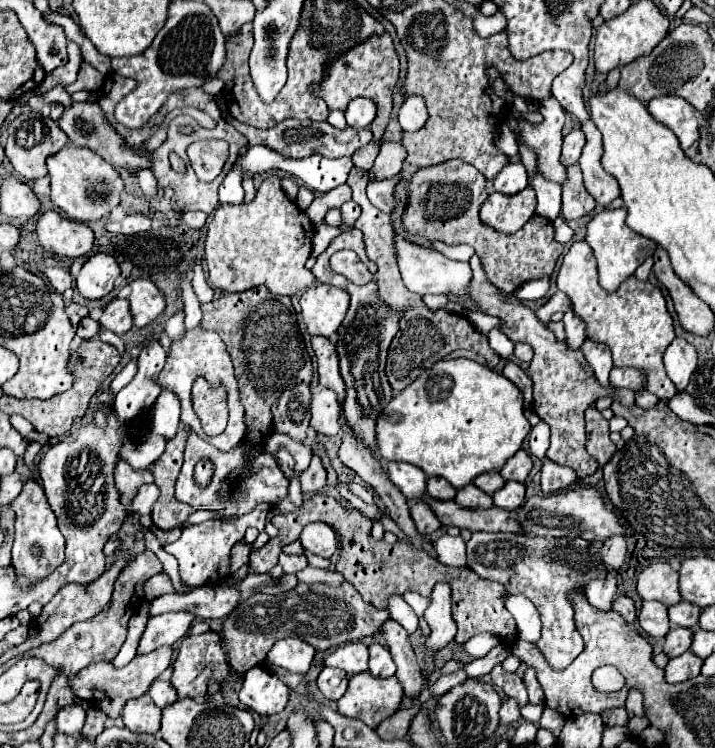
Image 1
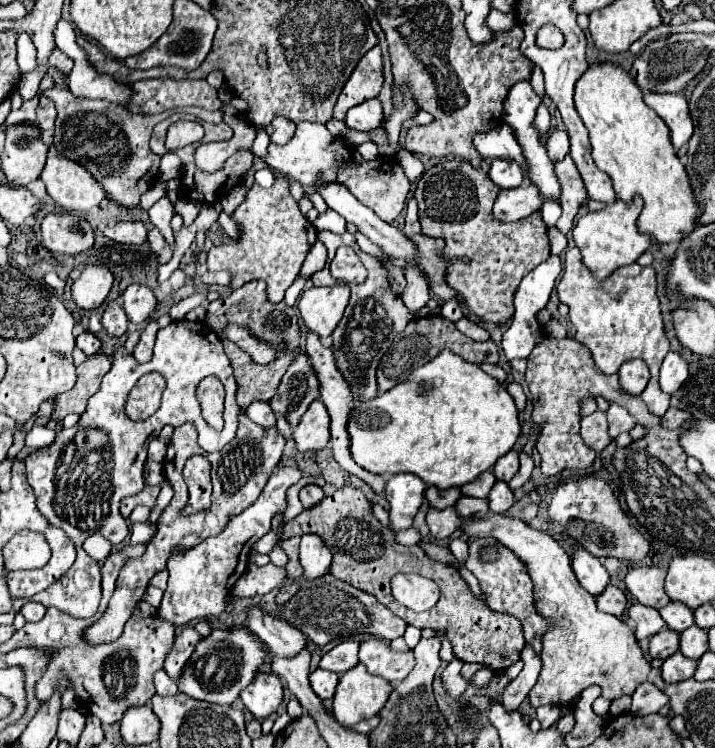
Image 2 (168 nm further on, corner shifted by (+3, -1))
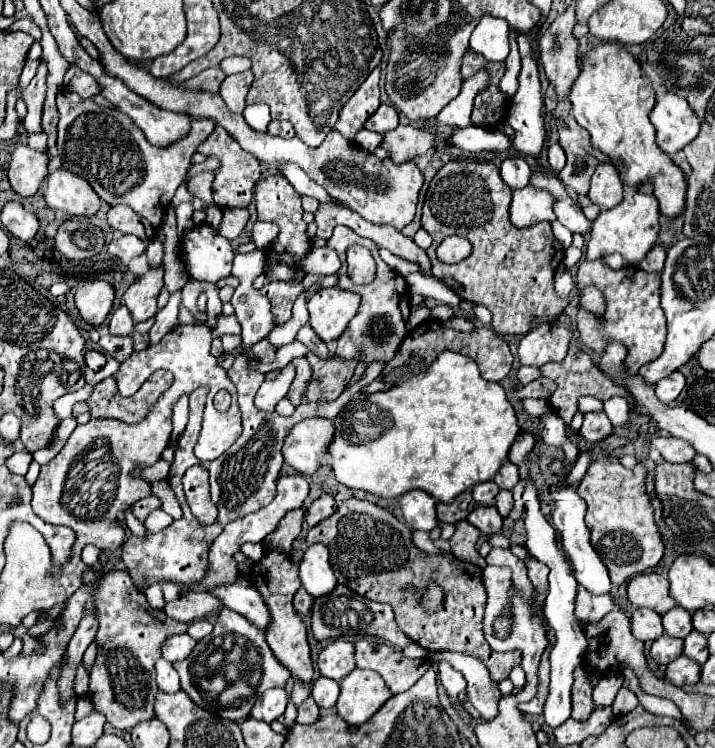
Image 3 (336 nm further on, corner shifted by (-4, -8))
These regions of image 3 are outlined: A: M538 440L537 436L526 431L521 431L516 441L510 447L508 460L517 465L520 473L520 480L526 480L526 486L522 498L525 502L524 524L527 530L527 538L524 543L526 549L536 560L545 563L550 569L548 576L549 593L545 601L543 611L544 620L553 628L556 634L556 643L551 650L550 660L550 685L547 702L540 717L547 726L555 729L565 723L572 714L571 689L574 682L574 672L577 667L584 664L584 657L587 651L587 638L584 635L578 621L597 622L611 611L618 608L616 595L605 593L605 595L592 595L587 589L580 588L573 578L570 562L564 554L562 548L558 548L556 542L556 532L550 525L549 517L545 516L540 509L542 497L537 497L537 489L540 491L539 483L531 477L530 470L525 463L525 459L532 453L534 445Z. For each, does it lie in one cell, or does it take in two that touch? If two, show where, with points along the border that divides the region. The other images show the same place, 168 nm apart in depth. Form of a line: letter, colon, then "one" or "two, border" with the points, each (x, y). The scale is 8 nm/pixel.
A: two, border (579, 587), (576, 592), (574, 607), (574, 614), (578, 620)

